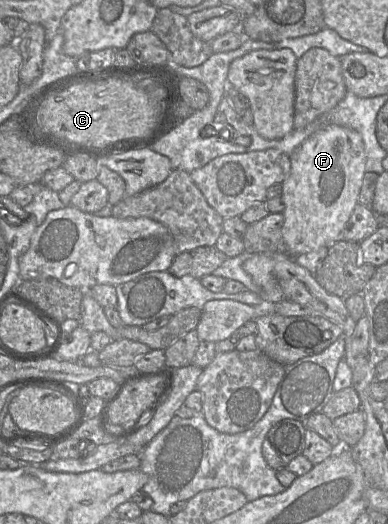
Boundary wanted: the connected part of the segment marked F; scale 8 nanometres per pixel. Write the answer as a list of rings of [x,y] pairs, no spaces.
[[[329,125],[307,138],[291,155],[291,169],[282,182],[285,204],[282,237],[293,257],[330,247],[340,235],[359,203],[366,153],[361,135],[350,128]]]

